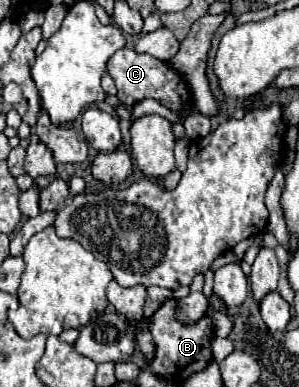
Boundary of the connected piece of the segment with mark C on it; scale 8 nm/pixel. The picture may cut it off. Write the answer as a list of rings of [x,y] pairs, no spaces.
[[[121,48],[119,52],[115,52],[115,56],[111,56],[107,68],[119,90],[117,98],[123,104],[133,106],[145,98],[153,98],[171,110],[181,110],[185,104],[191,102],[191,94],[185,80],[167,62],[155,60],[149,54],[137,54],[133,48]]]

